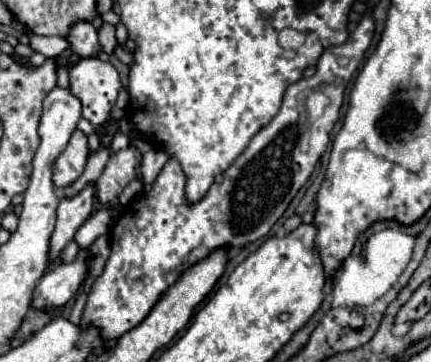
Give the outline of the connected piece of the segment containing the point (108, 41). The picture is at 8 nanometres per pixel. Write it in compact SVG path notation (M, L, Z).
M104 24L100 30L98 30L98 36L100 36L100 42L102 42L102 46L104 46L104 52L106 54L114 54L114 48L116 48L116 36L114 36L114 26L110 26L110 24Z

